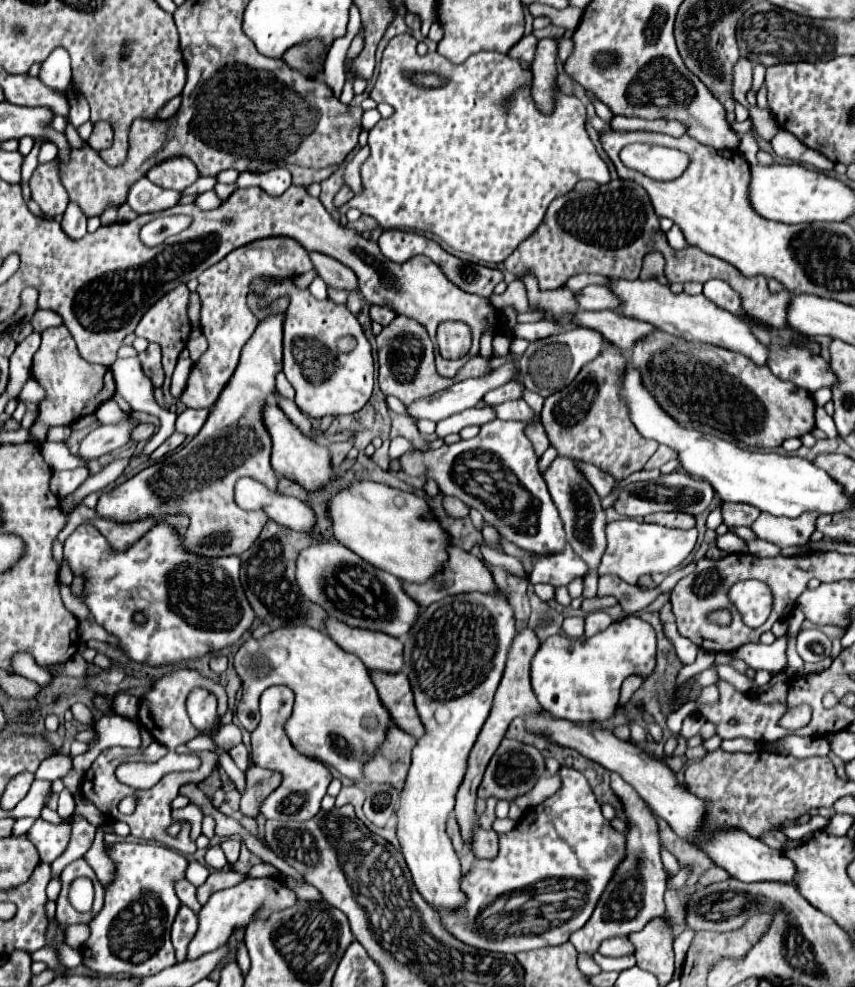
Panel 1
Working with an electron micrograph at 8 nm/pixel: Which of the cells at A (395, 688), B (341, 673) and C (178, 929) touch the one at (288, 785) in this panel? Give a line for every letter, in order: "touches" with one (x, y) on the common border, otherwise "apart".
A: apart
B: touches (286, 722)
C: apart

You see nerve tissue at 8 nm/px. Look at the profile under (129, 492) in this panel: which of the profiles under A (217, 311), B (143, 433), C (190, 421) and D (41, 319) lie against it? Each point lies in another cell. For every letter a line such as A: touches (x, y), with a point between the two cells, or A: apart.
A: touches (235, 367)
B: apart
C: touches (201, 427)
D: apart

